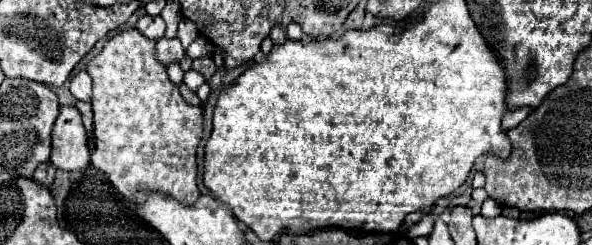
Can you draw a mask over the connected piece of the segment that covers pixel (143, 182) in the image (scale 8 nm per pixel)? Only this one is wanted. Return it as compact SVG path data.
M138 29L120 31L88 61L86 71L94 81L92 111L96 139L92 165L108 177L120 195L132 197L138 203L146 197L144 191L162 191L178 197L182 203L194 203L200 197L196 185L196 147L202 139L202 107L186 103L178 85L170 81L166 67L156 59L156 41L144 37Z

